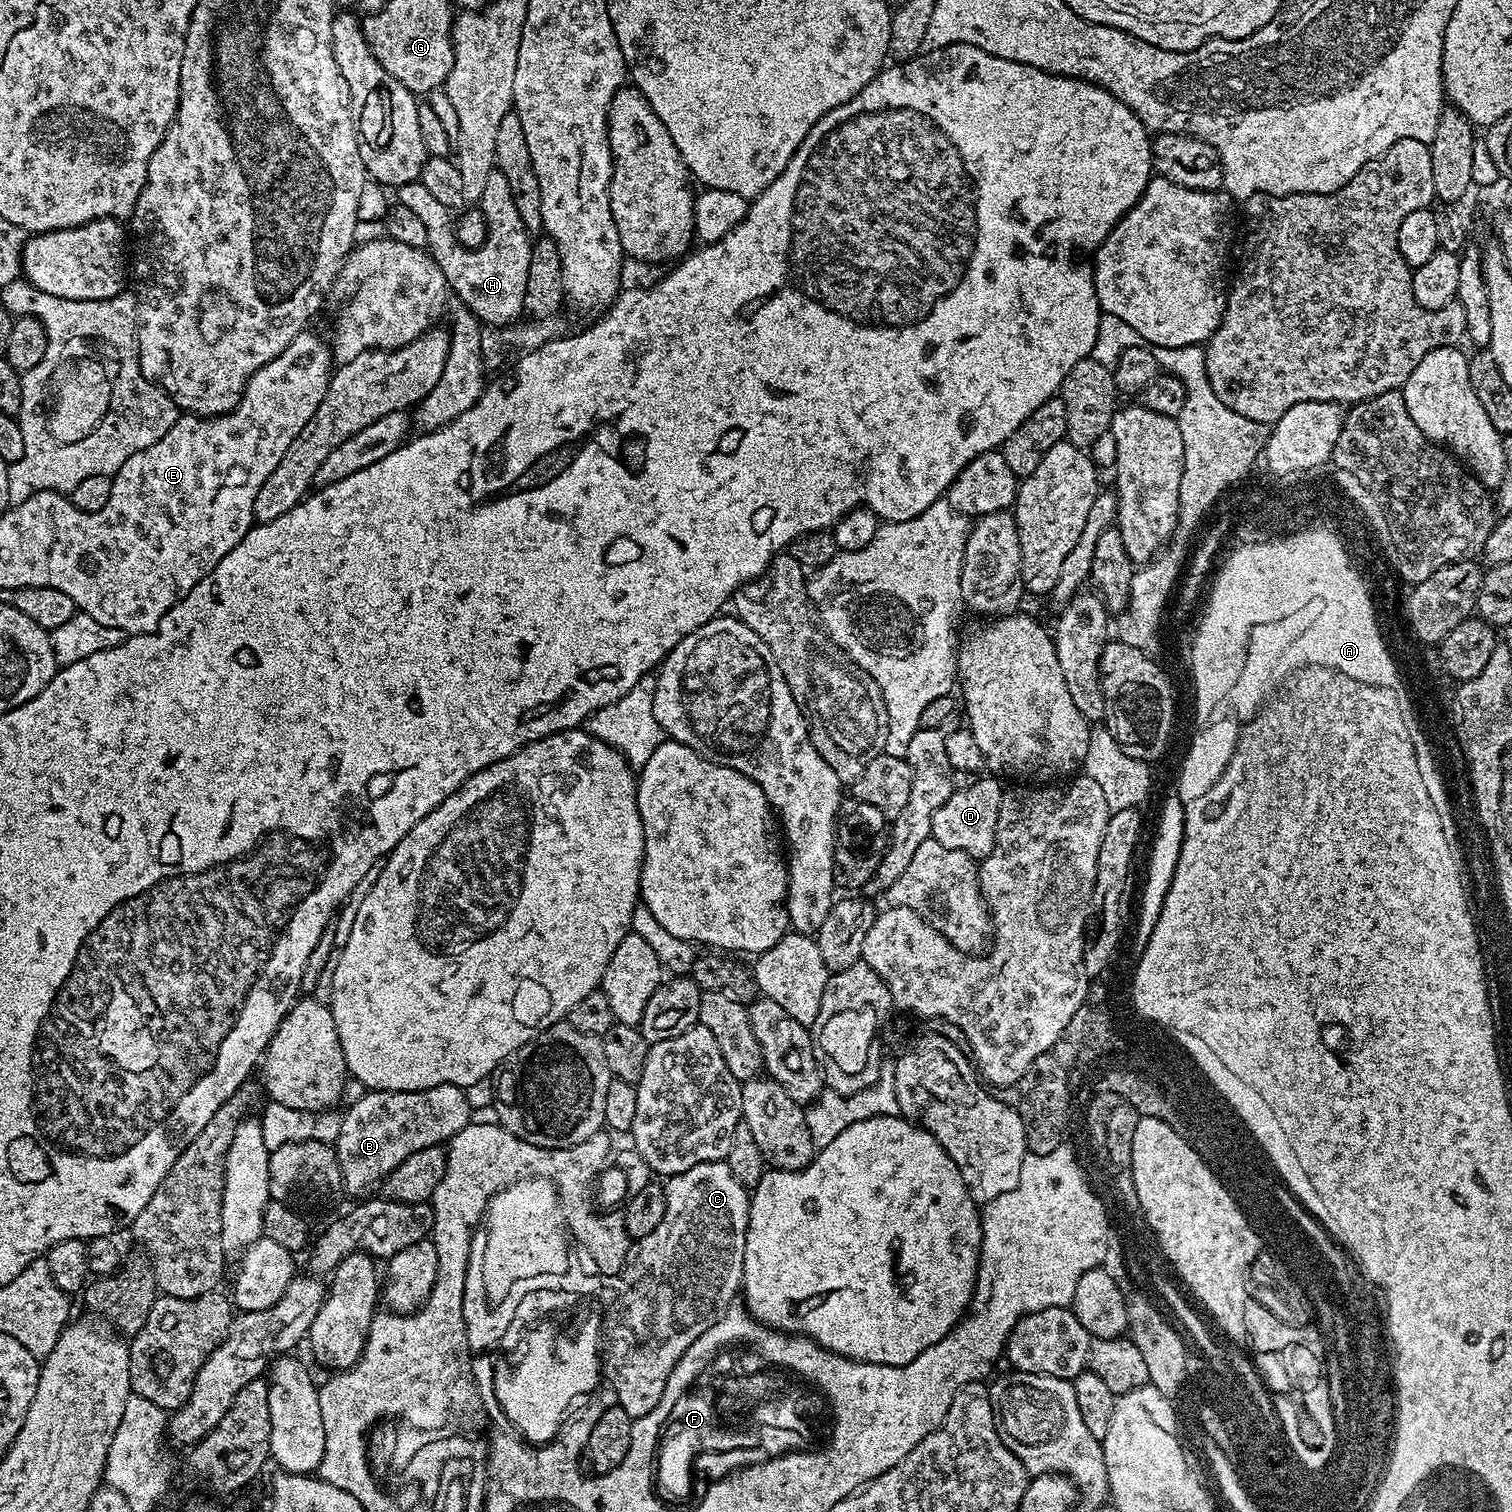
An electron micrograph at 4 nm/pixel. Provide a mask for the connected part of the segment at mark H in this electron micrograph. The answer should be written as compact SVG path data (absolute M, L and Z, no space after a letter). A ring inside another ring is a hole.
M498 170L492 172L486 181L486 190L482 190L478 206L482 214L486 214L488 233L484 245L473 252L466 250L456 240L453 213L442 206L442 202L437 202L424 184L402 184L398 192L399 204L407 206L426 225L427 251L434 262L438 262L442 274L448 280L449 289L455 295L456 292L460 295L464 303L461 305L484 326L507 326L519 321L524 312L526 274L530 274L530 254L534 240L522 222L522 214L518 214L518 206L514 206L514 194L510 194L510 182L506 182L506 174Z

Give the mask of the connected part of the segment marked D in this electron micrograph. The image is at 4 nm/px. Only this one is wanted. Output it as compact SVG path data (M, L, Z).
M984 774L976 779L974 786L953 790L950 798L946 798L946 802L942 802L942 806L938 806L934 813L932 839L942 842L942 846L950 846L950 850L962 850L973 858L989 856L996 844L998 810L1002 810L1005 793L999 782L995 775Z

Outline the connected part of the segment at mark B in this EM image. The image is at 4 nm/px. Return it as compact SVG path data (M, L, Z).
M443 1084L426 1090L414 1090L413 1092L373 1092L363 1093L340 1117L340 1133L334 1142L338 1166L341 1168L343 1191L348 1191L352 1198L360 1198L372 1187L379 1185L384 1179L406 1162L410 1154L414 1154L423 1148L434 1148L443 1145L452 1139L458 1130L468 1125L472 1118L473 1105L468 1104L469 1093L459 1088L457 1084Z

